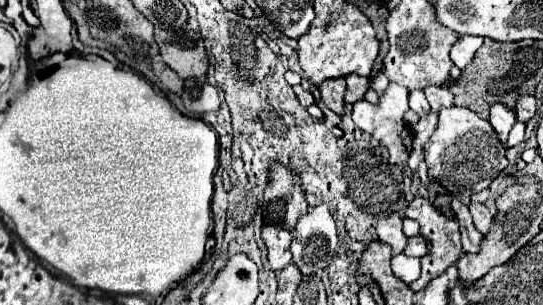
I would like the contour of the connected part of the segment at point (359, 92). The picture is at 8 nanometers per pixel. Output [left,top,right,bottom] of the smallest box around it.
[345,75,369,105]

